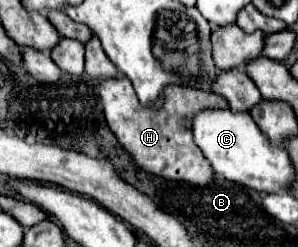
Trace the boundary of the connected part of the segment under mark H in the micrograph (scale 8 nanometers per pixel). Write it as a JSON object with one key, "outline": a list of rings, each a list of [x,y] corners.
{"outline":[[[127,76],[101,80],[97,92],[101,98],[103,114],[109,128],[117,136],[119,144],[135,158],[135,162],[141,168],[145,168],[151,174],[163,176],[167,180],[183,180],[183,182],[201,184],[201,186],[211,182],[213,170],[211,170],[211,164],[205,160],[203,152],[199,150],[199,146],[193,142],[191,118],[203,108],[225,108],[227,100],[207,90],[169,84],[165,86],[163,106],[157,110],[149,110],[147,106],[137,102],[135,90],[133,86],[129,86]]]}

